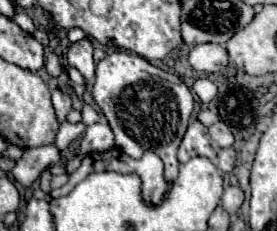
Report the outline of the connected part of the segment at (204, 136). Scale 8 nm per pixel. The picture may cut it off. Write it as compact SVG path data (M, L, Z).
M192 118L190 124L188 124L188 130L186 130L184 138L182 138L182 144L180 144L178 160L180 162L188 162L194 156L206 156L206 158L214 160L216 158L216 152L210 146L208 130L198 120Z

